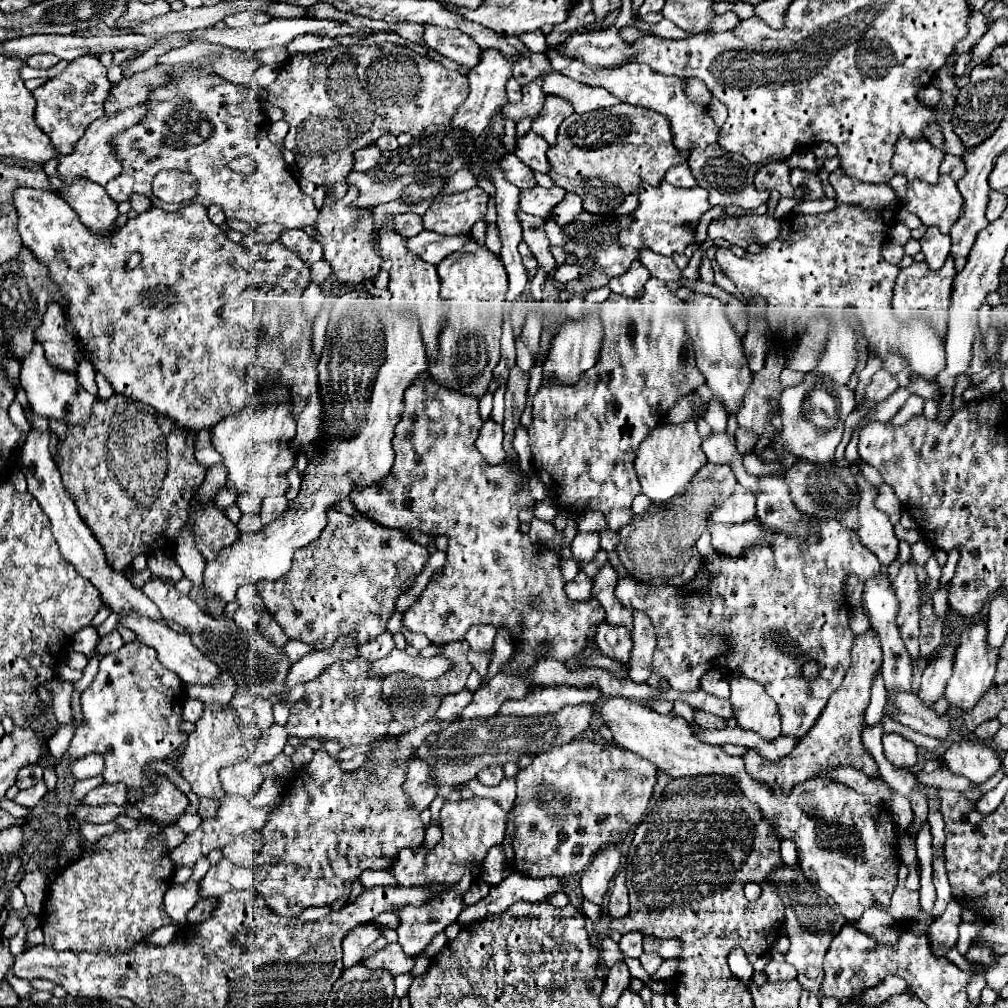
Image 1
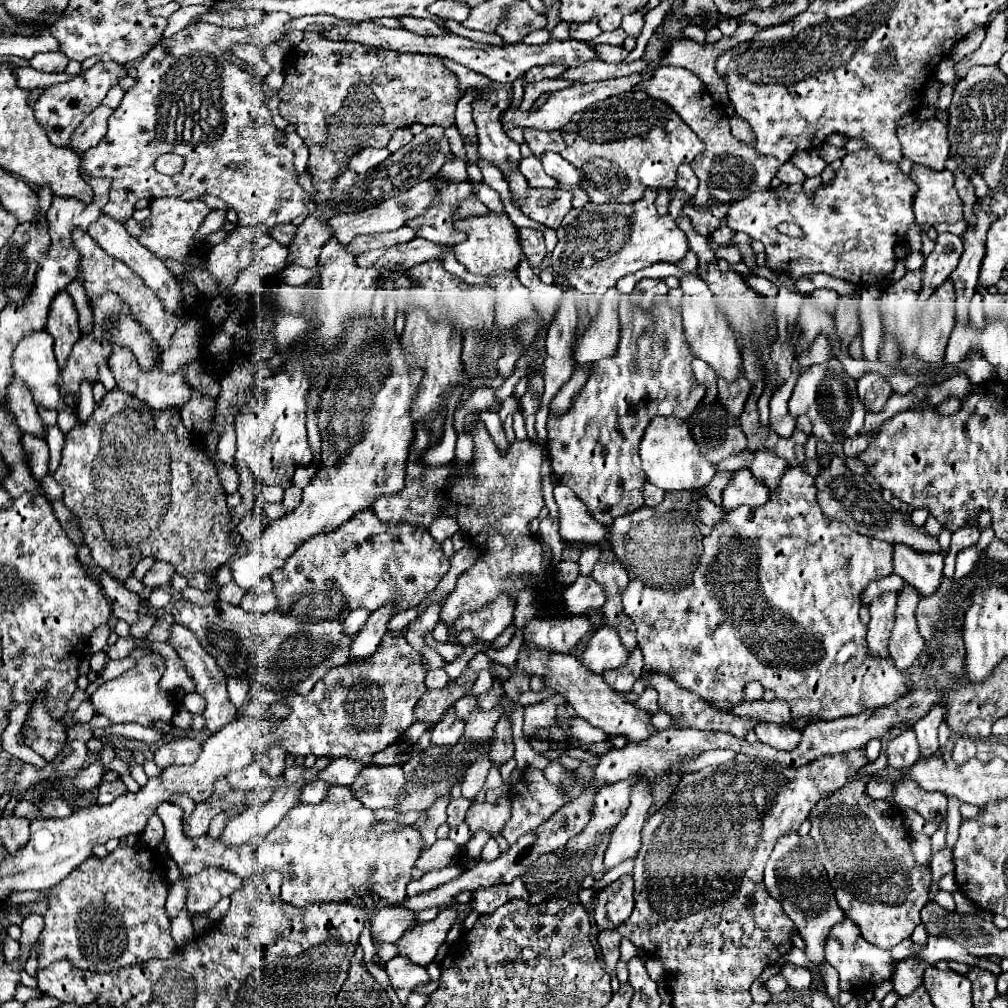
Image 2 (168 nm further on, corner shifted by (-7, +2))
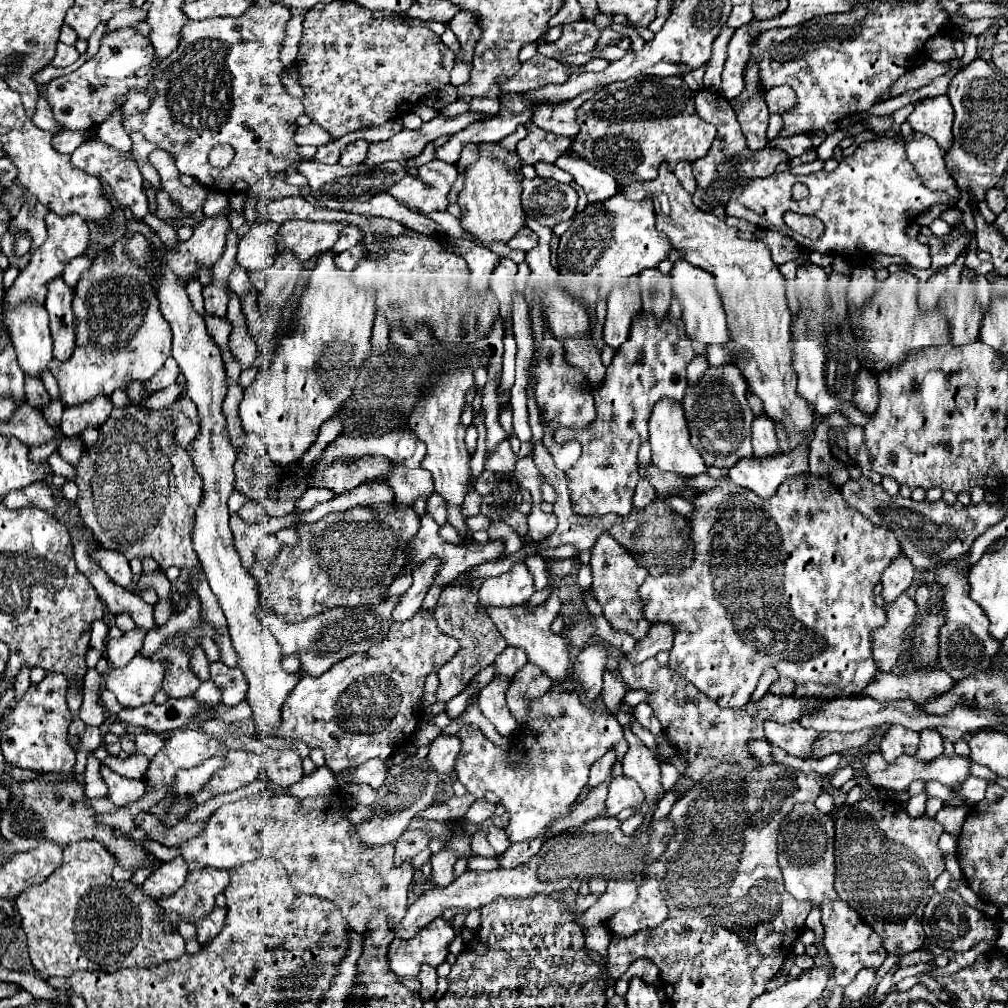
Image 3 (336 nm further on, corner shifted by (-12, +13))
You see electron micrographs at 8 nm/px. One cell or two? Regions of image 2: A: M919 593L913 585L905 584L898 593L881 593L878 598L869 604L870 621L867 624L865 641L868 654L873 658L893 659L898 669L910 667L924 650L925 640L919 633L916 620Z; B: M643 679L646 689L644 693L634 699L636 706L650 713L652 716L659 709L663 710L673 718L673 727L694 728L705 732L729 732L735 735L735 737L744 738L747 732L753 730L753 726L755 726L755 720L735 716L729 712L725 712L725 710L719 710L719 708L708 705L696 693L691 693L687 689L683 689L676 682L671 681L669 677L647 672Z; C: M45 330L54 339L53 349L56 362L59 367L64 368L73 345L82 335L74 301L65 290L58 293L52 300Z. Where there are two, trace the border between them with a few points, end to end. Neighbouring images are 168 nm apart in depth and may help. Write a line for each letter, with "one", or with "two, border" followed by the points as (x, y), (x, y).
A: two, border (897, 593), (894, 622), (887, 645), (887, 651), (891, 658)
B: two, border (646, 686), (650, 685), (657, 692), (659, 708)
C: one

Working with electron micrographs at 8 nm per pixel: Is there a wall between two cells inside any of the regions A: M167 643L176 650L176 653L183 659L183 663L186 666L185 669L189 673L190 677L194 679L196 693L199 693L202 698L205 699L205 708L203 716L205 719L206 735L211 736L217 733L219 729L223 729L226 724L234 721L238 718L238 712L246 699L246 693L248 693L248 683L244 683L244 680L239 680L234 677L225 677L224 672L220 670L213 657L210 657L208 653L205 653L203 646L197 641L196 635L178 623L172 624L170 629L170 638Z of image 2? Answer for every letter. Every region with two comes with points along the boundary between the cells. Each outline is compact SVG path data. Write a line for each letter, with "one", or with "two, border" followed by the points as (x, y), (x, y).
A: two, border (227, 678), (226, 691), (229, 700), (238, 710)

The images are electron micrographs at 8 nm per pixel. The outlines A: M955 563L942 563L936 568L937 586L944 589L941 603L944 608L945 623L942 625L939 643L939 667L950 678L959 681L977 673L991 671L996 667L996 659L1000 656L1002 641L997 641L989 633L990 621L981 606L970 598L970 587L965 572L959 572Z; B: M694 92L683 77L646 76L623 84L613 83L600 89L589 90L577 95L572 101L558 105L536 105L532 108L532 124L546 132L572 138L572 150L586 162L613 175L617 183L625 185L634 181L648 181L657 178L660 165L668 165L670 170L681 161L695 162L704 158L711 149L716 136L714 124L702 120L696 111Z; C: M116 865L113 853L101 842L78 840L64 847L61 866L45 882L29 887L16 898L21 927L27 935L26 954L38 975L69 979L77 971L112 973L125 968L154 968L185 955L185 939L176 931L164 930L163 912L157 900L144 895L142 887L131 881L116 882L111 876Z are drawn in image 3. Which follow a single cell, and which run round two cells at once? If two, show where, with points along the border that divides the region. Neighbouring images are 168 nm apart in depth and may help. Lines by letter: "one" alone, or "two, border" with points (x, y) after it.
A: one
B: two, border (598, 89), (576, 112), (576, 122), (579, 126), (579, 131), (572, 139)
C: one

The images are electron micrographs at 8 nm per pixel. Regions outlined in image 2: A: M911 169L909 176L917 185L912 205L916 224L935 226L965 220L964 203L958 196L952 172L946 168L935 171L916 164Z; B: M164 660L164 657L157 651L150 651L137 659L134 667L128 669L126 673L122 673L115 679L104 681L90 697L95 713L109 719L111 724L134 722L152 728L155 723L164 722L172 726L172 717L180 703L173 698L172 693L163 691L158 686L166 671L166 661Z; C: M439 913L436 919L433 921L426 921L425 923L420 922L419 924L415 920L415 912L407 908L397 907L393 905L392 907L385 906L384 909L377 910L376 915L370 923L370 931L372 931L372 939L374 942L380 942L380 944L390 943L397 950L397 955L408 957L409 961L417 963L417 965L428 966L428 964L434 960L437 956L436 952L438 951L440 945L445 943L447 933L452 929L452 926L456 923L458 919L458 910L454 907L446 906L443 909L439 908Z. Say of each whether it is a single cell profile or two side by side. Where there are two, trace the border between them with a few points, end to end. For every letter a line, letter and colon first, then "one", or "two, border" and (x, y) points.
A: one
B: one
C: two, border (417, 924), (408, 929), (394, 945)

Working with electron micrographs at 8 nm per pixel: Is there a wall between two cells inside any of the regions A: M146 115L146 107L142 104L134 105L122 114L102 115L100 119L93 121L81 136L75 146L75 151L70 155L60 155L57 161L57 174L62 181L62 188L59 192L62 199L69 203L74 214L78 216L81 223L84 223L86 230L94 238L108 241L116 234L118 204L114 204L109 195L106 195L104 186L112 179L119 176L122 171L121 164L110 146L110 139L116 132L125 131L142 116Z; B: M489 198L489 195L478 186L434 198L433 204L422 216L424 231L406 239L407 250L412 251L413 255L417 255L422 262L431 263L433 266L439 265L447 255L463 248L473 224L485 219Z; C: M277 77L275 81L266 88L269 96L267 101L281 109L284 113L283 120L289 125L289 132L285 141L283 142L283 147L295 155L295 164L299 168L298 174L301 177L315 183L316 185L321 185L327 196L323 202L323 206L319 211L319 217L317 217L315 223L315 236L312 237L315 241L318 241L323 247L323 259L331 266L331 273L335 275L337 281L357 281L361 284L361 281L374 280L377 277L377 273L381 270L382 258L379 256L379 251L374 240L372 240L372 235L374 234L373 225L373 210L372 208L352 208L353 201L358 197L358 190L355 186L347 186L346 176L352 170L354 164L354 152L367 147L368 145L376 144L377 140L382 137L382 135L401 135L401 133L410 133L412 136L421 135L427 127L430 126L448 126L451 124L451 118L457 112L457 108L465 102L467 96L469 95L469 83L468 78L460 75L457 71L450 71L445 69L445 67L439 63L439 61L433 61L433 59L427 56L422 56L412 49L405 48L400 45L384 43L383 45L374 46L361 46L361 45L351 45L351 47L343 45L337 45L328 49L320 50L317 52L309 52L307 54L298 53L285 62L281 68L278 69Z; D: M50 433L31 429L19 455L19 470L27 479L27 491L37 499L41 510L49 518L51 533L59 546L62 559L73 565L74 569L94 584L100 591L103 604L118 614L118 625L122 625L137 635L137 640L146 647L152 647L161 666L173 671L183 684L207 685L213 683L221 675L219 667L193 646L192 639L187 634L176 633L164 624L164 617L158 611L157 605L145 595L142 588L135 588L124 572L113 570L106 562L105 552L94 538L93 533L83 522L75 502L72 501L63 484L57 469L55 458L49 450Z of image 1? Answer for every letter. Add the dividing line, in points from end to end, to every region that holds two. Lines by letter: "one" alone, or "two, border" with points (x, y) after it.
A: two, border (103, 186), (87, 178), (77, 177), (69, 185), (62, 188)
B: two, border (424, 230), (447, 235), (469, 234)
C: two, border (348, 186), (346, 192), (340, 198), (334, 198), (327, 194)
D: two, border (117, 613), (120, 611), (136, 610), (140, 614), (163, 622)

